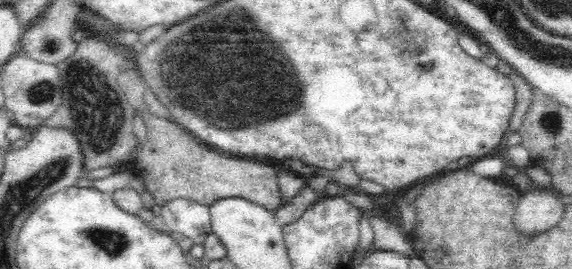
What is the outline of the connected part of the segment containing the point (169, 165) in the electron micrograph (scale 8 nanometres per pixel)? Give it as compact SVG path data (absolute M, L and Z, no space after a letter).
M148 110L143 111L140 117L146 126L147 140L140 146L137 158L131 164L133 172L143 178L145 188L153 195L156 204L162 206L174 198L189 198L211 205L222 198L241 197L276 211L287 202L281 197L277 185L278 172L273 166L234 157L203 145L199 138L171 118L159 117Z

